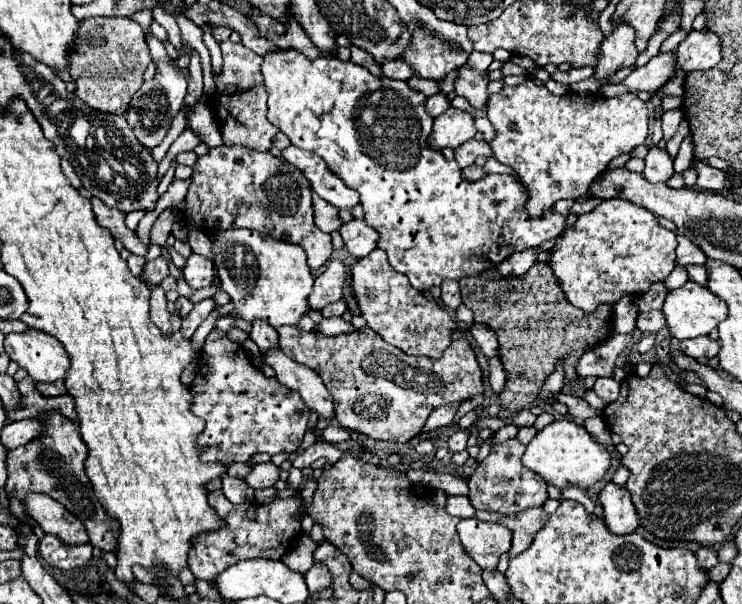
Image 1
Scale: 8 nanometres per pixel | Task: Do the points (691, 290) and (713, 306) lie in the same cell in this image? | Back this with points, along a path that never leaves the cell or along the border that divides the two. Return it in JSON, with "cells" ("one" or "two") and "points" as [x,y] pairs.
{"cells":"one","points":[[704,301]]}

